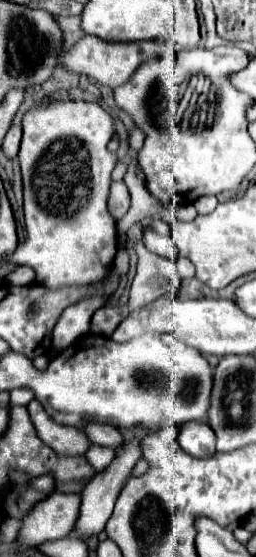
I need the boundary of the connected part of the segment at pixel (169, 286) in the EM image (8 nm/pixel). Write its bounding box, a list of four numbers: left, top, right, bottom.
[129,239,181,309]

